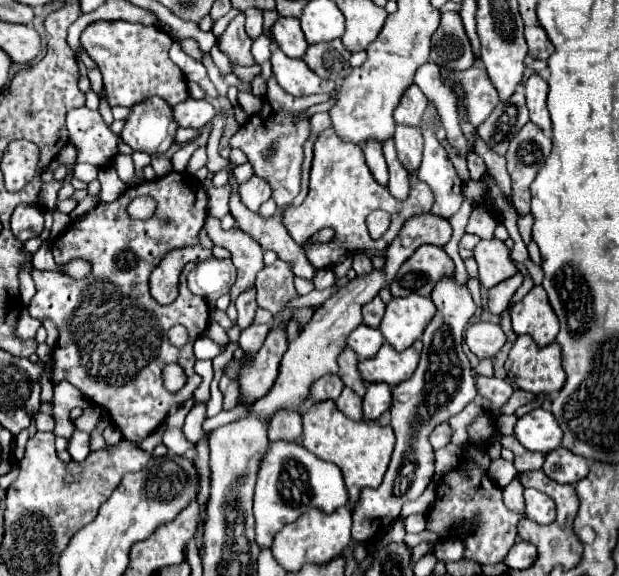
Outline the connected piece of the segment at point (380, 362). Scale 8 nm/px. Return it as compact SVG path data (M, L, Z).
M386 342L374 358L358 362L358 370L366 382L384 382L394 388L398 386L398 382L404 382L406 378L410 378L410 374L414 374L420 360L420 350L422 342L414 342L410 350L404 352L396 352Z

